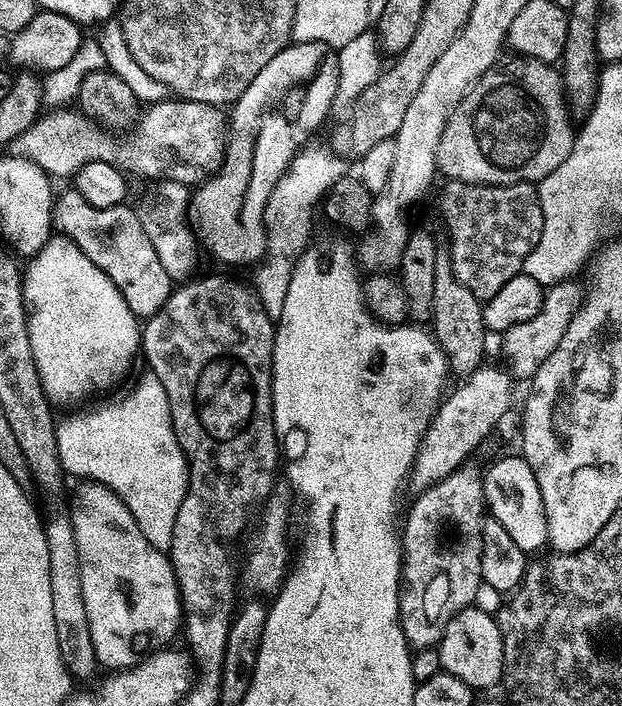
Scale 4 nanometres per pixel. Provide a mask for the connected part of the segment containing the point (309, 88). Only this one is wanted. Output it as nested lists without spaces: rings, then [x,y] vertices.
[[[289,43],[258,73],[258,78],[246,86],[230,112],[230,141],[226,146],[225,162],[218,175],[203,181],[190,200],[194,213],[194,228],[205,249],[208,248],[224,264],[255,265],[266,254],[268,240],[264,237],[264,207],[284,171],[293,158],[309,143],[328,116],[332,103],[338,100],[339,58],[327,44]]]

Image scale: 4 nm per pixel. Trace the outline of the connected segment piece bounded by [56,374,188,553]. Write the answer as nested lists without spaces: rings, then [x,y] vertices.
[[[151,374],[136,384],[125,400],[76,416],[56,429],[58,454],[69,477],[84,476],[89,481],[105,484],[134,514],[138,530],[158,551],[167,553],[174,538],[174,518],[188,489],[188,459],[178,446],[170,418],[170,402],[162,382]]]

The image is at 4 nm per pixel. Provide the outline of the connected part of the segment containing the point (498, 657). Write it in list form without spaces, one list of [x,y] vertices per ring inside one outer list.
[[[473,606],[454,614],[454,618],[450,618],[450,626],[446,626],[438,651],[441,669],[466,682],[468,688],[492,688],[504,680],[504,639],[491,612],[483,612]]]

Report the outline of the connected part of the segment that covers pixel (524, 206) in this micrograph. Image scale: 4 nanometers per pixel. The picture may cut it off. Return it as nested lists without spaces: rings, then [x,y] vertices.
[[[448,180],[440,196],[440,216],[448,231],[446,251],[452,263],[452,272],[482,302],[487,302],[510,282],[521,275],[523,263],[535,248],[543,228],[542,206],[537,185],[531,184],[467,184],[461,180]]]

